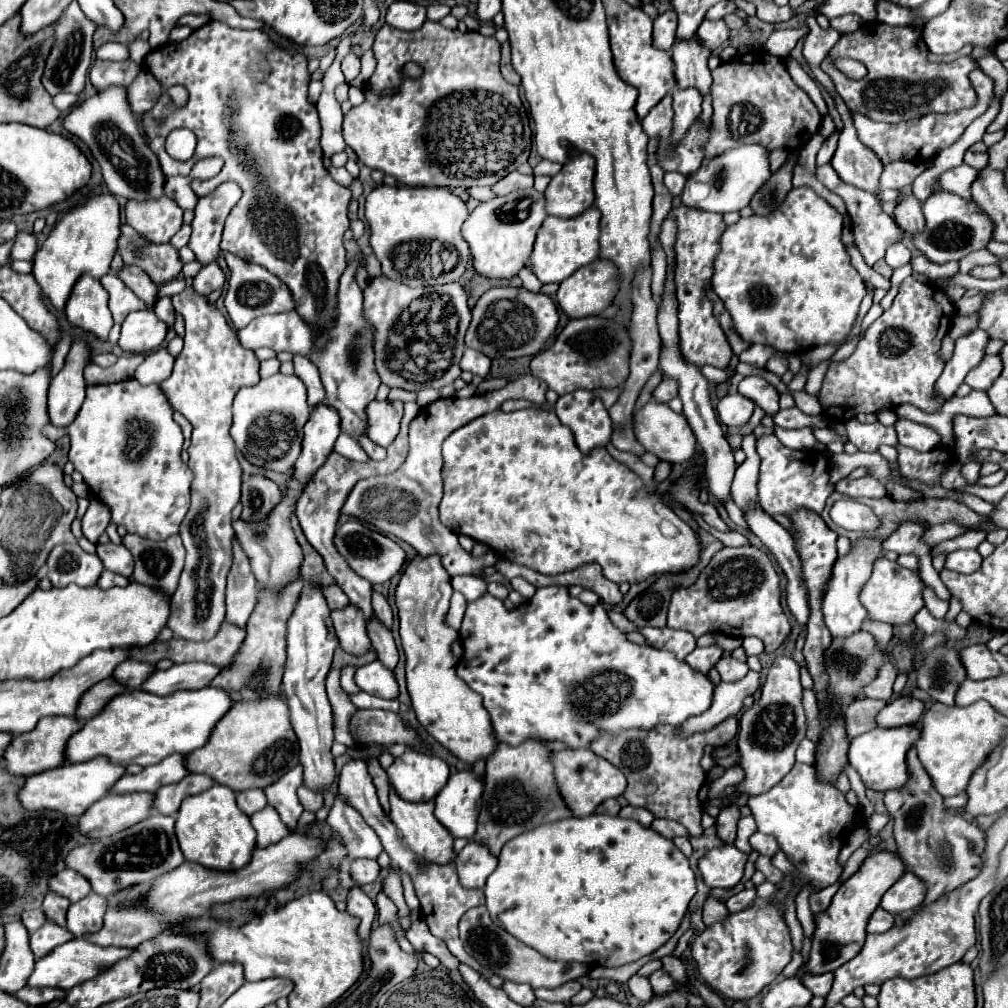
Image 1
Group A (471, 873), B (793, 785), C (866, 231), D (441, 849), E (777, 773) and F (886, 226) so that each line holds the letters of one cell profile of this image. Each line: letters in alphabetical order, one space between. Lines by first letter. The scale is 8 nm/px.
A
B
C F
D
E

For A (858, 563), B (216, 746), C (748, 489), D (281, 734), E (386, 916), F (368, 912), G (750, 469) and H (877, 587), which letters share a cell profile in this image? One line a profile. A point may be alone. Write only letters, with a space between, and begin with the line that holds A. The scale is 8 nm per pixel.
A
B D
C G
E
F
H

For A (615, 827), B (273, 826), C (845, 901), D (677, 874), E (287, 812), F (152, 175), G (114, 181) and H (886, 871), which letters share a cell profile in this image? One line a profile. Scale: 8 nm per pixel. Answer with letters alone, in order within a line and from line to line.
A D
B
C H
E
F G

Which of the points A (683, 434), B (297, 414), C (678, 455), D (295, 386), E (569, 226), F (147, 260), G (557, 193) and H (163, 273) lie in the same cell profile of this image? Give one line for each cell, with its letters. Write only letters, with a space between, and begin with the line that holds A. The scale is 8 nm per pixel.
A C
B D
E
F H
G

